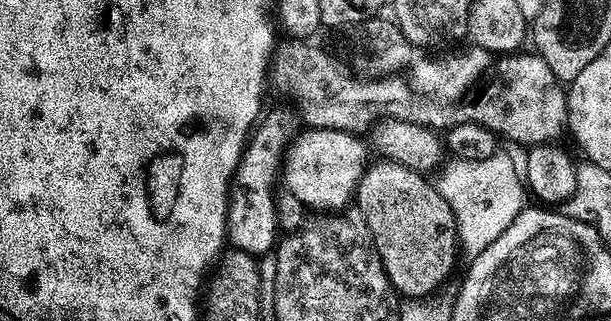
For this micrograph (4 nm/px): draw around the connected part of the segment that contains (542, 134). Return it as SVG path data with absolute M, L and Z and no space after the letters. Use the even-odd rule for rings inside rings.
M515 52L499 57L493 63L494 79L463 106L449 110L446 104L436 107L436 128L449 128L455 123L475 122L498 135L499 139L519 142L523 148L553 143L567 129L566 95L563 83L537 53Z

